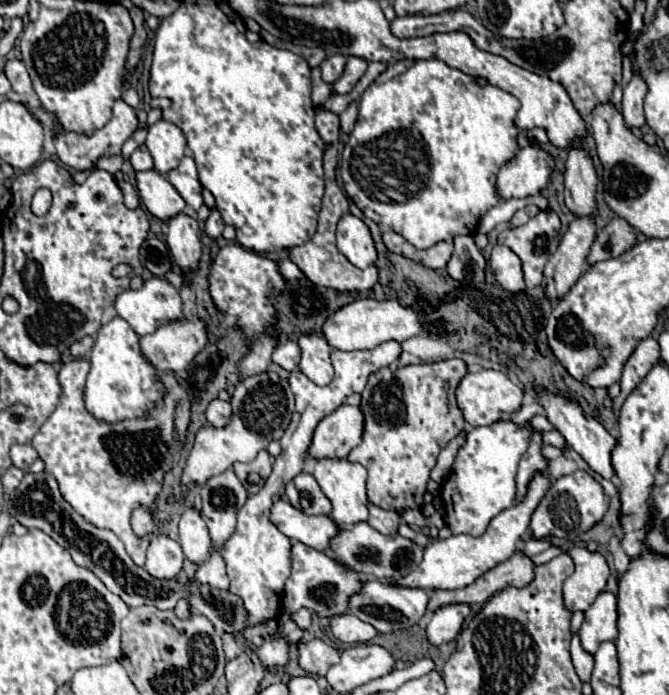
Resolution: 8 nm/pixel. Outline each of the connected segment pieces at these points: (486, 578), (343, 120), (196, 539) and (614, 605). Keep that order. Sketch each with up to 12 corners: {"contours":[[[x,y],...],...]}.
{"contours":[[[514,553],[454,591],[432,591],[428,611],[454,603],[486,603],[506,585],[524,587],[532,561]],[[350,103],[340,113],[340,129],[350,133],[356,117],[358,103]],[[194,507],[180,517],[184,555],[200,565],[210,557],[208,527]],[[600,593],[584,611],[578,635],[584,651],[618,637],[618,601]]]}

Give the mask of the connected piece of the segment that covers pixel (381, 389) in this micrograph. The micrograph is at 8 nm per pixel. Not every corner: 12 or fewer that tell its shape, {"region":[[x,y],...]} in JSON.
{"region":[[462,359],[378,369],[362,391],[368,499],[420,509],[464,429]]}

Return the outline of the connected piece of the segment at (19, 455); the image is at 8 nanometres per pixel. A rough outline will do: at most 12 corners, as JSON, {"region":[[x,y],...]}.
{"region":[[12,445],[10,457],[26,471],[38,457],[32,445]]}

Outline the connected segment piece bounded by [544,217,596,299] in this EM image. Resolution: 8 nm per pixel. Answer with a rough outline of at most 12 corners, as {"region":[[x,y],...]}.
{"region":[[576,217],[544,269],[544,297],[562,299],[580,279],[596,237]]}

